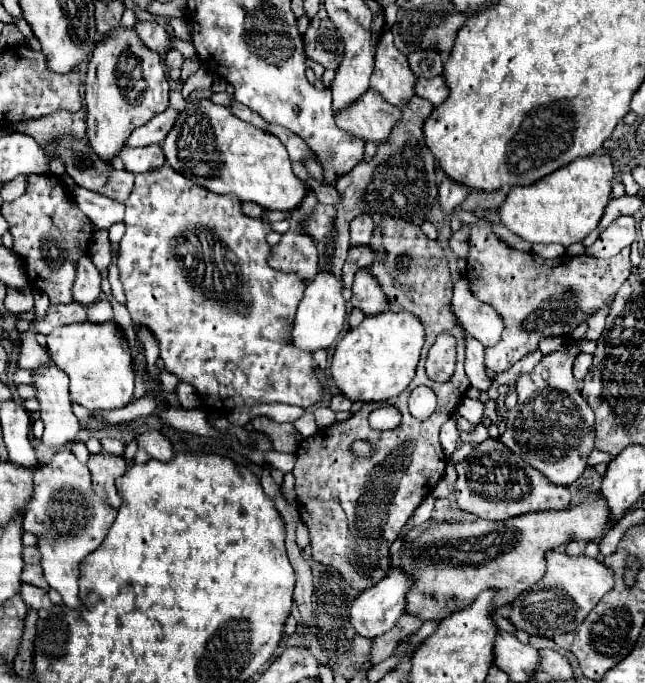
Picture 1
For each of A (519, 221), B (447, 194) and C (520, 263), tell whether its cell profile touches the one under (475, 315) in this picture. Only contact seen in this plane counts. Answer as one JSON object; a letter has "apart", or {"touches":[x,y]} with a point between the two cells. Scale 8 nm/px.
{"A":"apart","B":"apart","C":{"touches":[485,303]}}

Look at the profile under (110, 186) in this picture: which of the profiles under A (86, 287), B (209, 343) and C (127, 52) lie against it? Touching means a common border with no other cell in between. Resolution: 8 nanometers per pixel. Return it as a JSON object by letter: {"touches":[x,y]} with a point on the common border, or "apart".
{"A":"apart","B":{"touches":[132,188]},"C":{"touches":[95,152]}}

